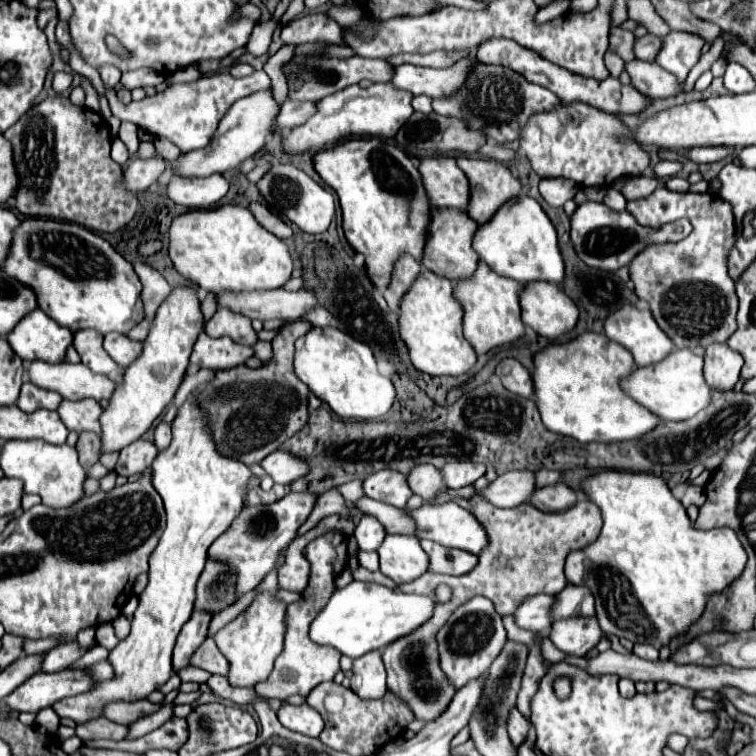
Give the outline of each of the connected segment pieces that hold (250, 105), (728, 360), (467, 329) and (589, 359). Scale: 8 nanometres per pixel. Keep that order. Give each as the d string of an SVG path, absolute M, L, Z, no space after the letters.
M273 88L259 90L251 96L239 98L219 122L219 128L209 142L209 146L201 150L191 150L183 154L177 162L177 176L211 176L215 172L223 174L225 170L239 168L239 164L251 156L255 156L263 146L265 138L275 128L275 118L279 114L281 104L273 98Z
M727 344L707 346L703 376L709 388L719 392L731 390L739 380L741 366L743 366L743 358L737 352L733 352Z
M479 260L475 276L455 282L453 294L463 308L463 332L467 340L473 344L477 354L485 354L491 348L513 342L525 334L525 326L521 322L521 306L519 306L521 288L523 286L517 280L499 276L483 260Z
M583 332L565 344L549 344L533 356L533 364L535 404L551 432L573 436L579 442L617 442L639 438L659 424L655 414L621 390L619 378L627 376L635 362L627 348L605 334Z

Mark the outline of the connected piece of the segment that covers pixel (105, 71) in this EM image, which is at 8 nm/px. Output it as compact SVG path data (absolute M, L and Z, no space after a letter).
M101 66L99 68L99 74L101 74L101 78L103 78L103 82L107 84L107 86L115 86L117 82L119 82L119 78L121 78L121 70L117 70L115 66Z

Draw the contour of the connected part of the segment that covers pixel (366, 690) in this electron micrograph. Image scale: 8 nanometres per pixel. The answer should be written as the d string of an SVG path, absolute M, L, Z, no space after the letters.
M367 652L367 656L353 662L351 690L365 698L381 698L383 692L387 692L387 674L381 652Z

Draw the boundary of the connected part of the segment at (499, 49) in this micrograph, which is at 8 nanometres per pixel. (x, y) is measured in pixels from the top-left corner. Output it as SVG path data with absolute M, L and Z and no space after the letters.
M495 38L489 42L483 42L477 50L477 60L485 62L485 64L497 64L497 66L505 66L511 68L517 74L523 74L527 80L531 80L533 84L539 84L551 92L555 92L561 100L567 102L587 102L599 110L611 112L611 114L639 114L645 108L651 106L651 98L641 94L639 90L635 90L633 86L623 86L619 84L617 78L607 78L607 80L595 80L595 78L585 78L585 76L577 76L571 74L547 60L543 60L537 52L523 48L519 44L515 44L513 40L503 40L503 38Z

